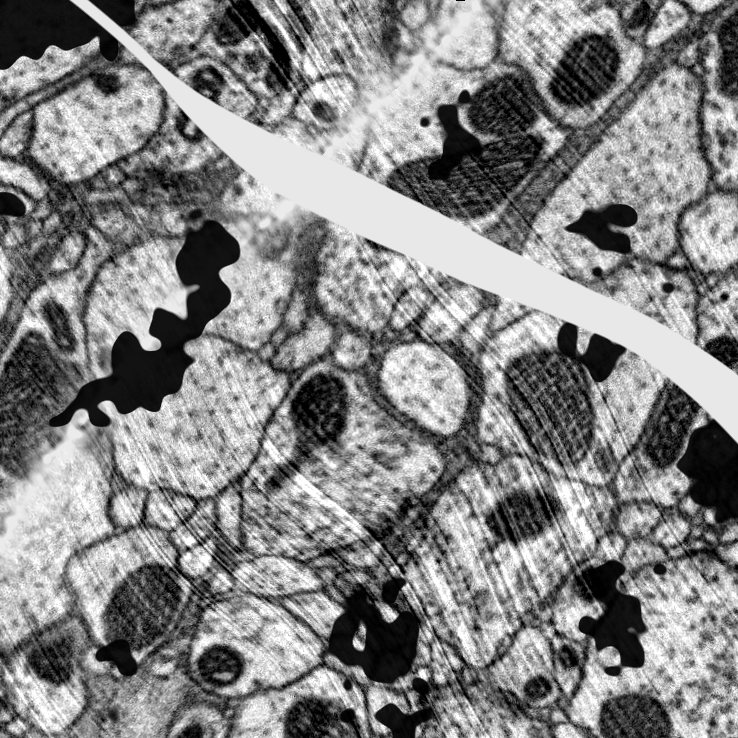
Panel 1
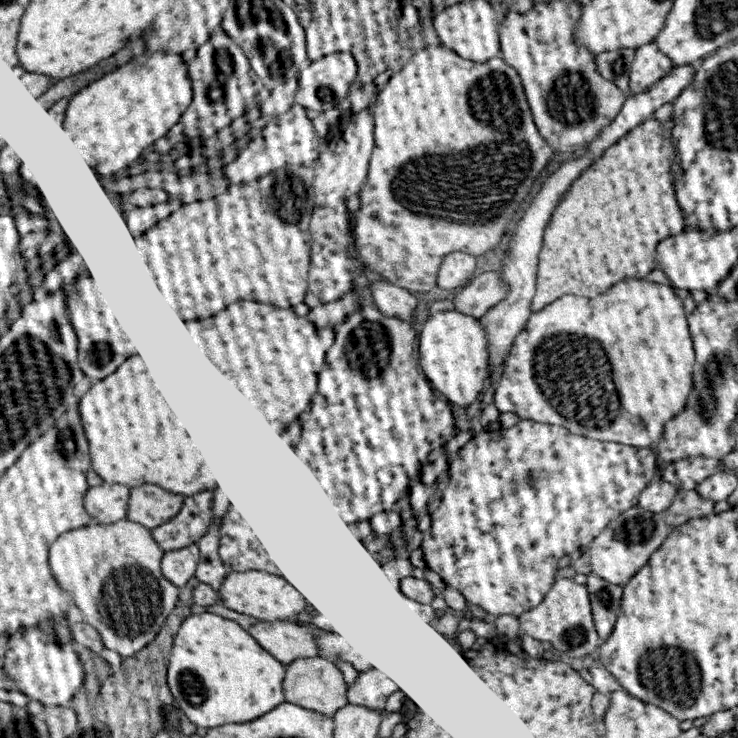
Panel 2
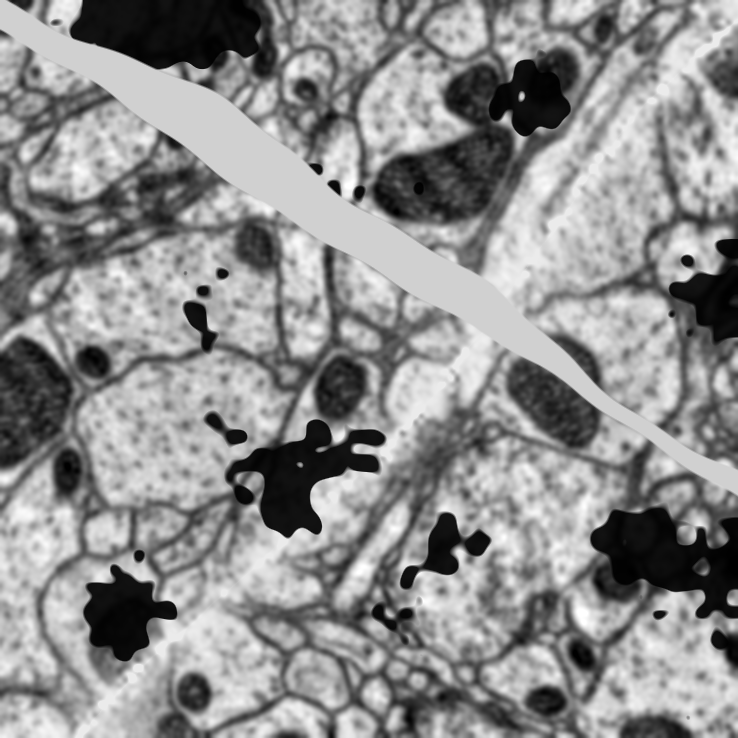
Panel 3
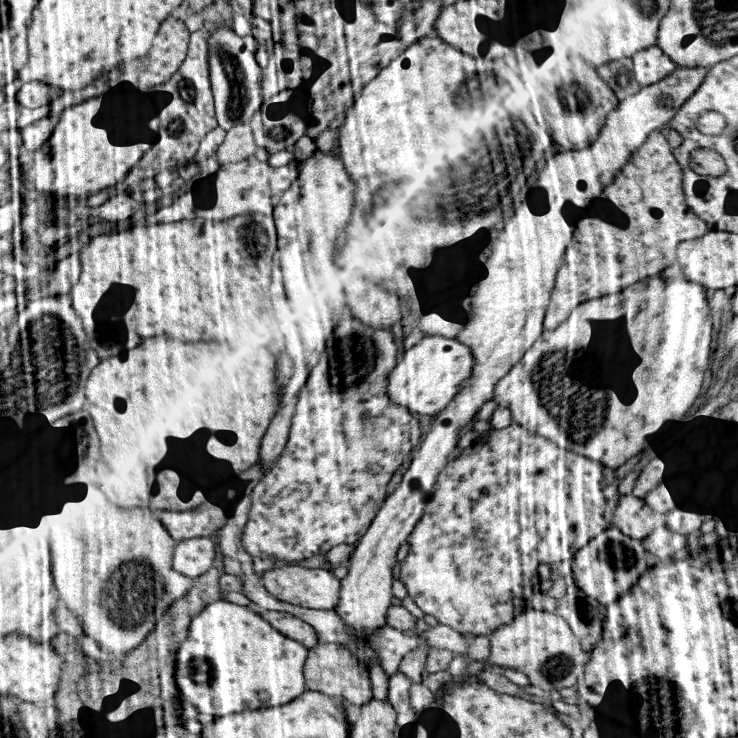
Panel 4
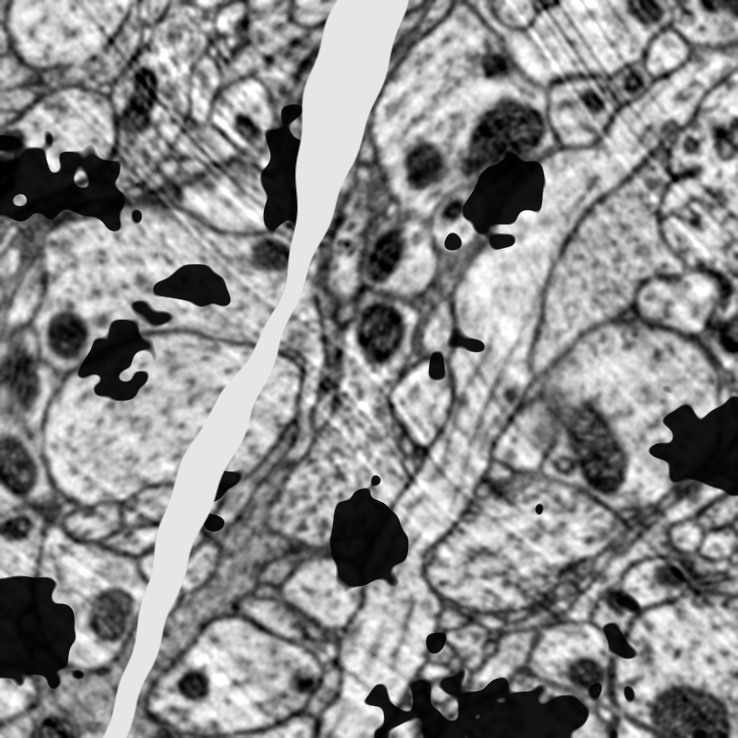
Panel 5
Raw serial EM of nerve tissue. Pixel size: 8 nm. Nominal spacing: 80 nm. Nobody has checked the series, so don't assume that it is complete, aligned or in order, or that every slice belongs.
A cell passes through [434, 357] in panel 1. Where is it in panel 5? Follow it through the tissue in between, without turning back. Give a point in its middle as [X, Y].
[421, 400]

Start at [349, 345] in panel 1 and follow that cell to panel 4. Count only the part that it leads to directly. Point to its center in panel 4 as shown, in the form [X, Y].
[377, 308]

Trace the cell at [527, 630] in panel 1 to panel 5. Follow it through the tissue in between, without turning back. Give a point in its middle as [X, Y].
[570, 655]

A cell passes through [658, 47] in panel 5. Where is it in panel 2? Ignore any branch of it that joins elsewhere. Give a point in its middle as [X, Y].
[649, 65]

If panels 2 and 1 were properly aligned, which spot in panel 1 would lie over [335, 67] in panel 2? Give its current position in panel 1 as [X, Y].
[332, 89]

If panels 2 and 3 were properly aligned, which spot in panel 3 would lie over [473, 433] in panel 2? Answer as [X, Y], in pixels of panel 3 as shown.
[453, 449]

